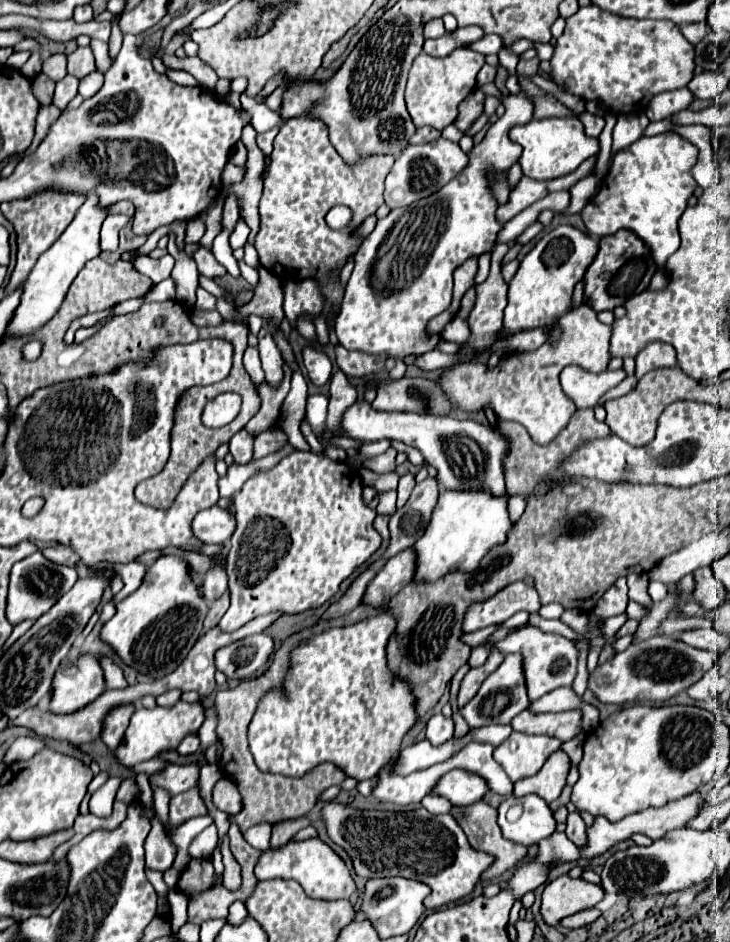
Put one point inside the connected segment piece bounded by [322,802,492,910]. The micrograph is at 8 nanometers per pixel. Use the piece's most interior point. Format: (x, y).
(432, 849)

